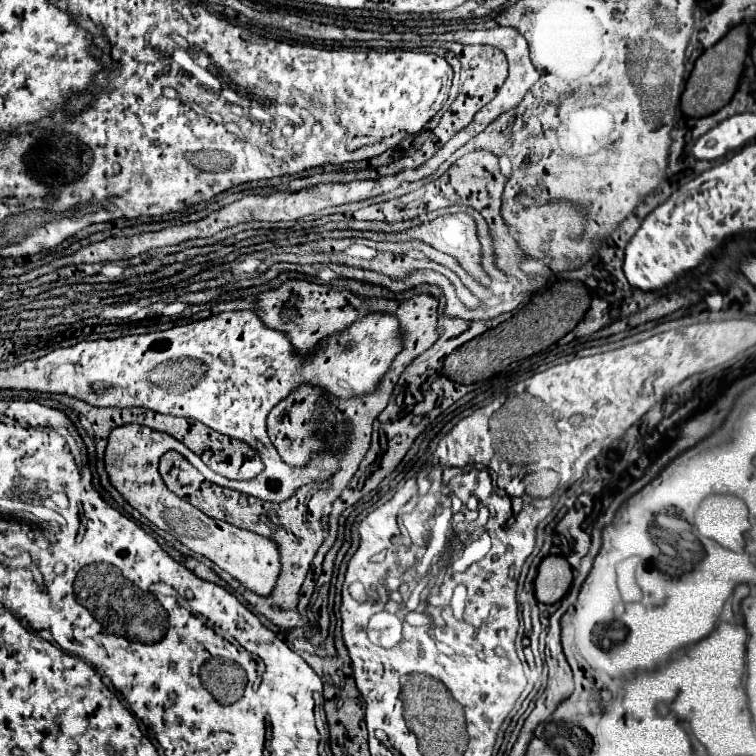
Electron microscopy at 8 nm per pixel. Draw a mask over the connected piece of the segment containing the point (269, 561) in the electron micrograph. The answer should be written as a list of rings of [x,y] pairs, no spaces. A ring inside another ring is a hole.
[[[108,441],[104,453],[104,465],[112,487],[140,515],[144,515],[148,521],[152,521],[156,527],[164,529],[166,533],[174,535],[190,551],[208,557],[212,563],[216,563],[226,573],[230,573],[234,579],[238,579],[244,587],[252,589],[254,593],[268,595],[280,573],[280,557],[276,545],[262,535],[250,533],[246,529],[236,529],[234,525],[216,519],[208,519],[202,511],[192,507],[188,501],[170,493],[170,489],[164,485],[158,473],[158,461],[162,455],[164,453],[158,453],[156,449],[148,449],[148,445],[142,443]]]

